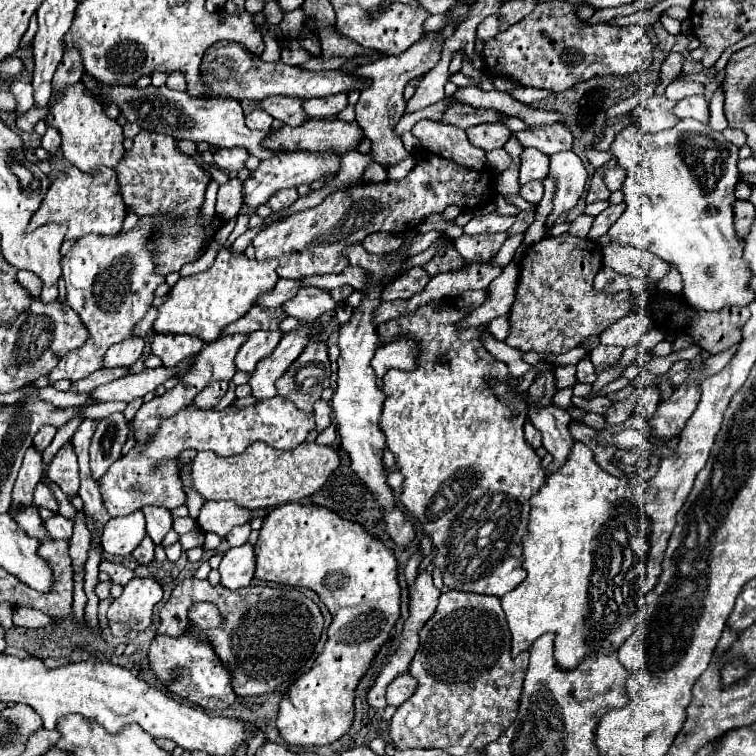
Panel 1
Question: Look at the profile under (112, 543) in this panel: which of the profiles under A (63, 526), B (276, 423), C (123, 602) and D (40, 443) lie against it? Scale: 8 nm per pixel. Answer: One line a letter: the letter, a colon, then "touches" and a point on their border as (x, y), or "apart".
A: apart
B: touches (127, 514)
C: apart
D: apart

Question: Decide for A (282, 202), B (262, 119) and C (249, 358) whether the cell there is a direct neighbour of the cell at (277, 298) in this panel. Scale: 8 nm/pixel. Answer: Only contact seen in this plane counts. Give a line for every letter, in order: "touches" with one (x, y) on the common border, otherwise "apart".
A: apart
B: apart
C: apart

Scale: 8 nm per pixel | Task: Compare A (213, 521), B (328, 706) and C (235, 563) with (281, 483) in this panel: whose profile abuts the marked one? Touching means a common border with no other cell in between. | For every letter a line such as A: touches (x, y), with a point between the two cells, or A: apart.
A: touches (232, 502)
B: touches (284, 503)
C: apart

